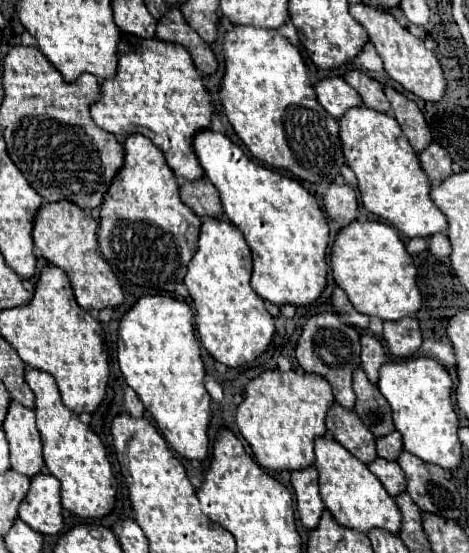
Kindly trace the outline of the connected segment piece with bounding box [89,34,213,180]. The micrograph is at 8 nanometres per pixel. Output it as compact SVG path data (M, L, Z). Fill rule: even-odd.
M121 34L117 50L117 74L99 84L101 94L89 108L91 118L99 128L109 130L121 140L133 132L147 136L165 154L175 176L183 180L201 178L203 168L197 162L191 138L197 130L209 128L213 104L189 52L159 38L139 38L133 34ZM137 126L147 130L127 130Z

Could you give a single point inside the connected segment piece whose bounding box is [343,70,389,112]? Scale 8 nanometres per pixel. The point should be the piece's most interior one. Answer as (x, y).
(371, 92)

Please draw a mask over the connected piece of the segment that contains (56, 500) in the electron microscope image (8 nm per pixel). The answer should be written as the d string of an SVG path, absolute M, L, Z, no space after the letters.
M41 472L31 478L29 494L25 494L19 506L19 518L41 534L57 534L63 528L59 482L55 476Z

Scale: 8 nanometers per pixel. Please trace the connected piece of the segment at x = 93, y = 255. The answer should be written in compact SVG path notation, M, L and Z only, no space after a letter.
M69 200L43 204L33 220L33 242L43 258L67 272L81 308L101 310L123 302L123 290L117 276L97 252L97 222L83 208Z

